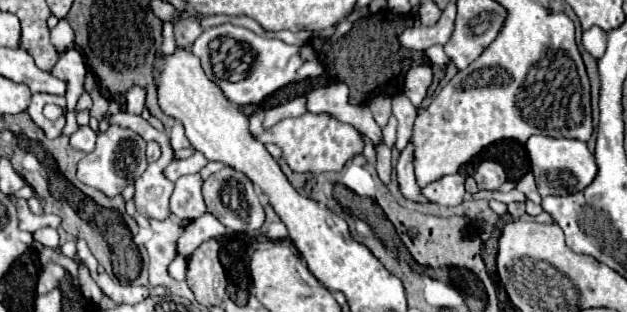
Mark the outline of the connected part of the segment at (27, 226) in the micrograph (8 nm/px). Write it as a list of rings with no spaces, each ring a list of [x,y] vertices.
[[[17,200],[17,212],[19,212],[19,228],[25,232],[35,232],[45,226],[59,228],[61,224],[61,218],[55,214],[39,214],[39,216],[33,214],[25,200]]]

